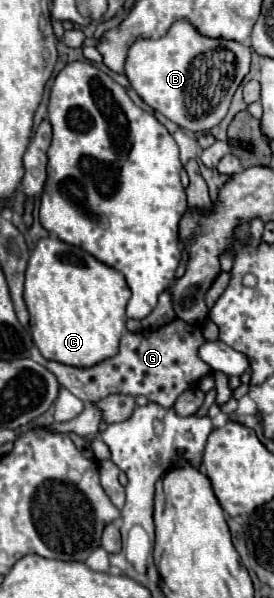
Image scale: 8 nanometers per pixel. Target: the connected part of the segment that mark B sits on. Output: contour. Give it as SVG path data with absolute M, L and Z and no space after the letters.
M186 21L174 23L162 39L138 39L130 47L126 59L126 77L132 89L142 97L142 101L154 111L162 113L166 119L174 121L180 129L192 133L208 133L226 117L230 99L238 89L238 85L242 83L248 69L250 69L250 49L246 45L226 39L208 39L200 35Z

